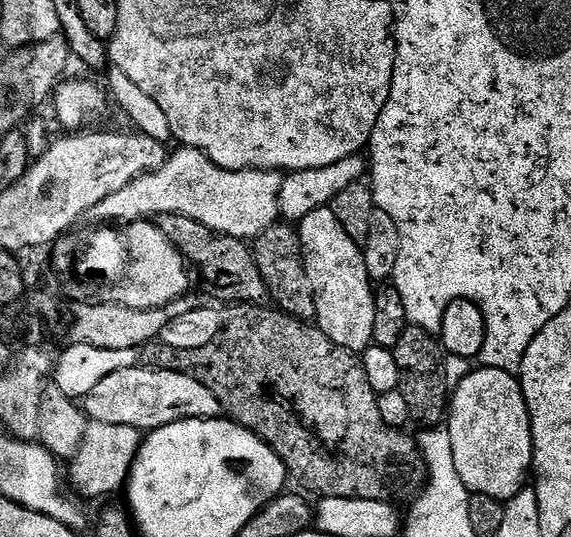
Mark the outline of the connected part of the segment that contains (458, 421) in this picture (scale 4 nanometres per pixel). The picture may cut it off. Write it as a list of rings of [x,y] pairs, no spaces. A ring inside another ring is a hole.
[[[477,368],[478,369],[472,370],[467,377],[460,378],[458,385],[456,381],[448,398],[448,428],[450,431],[450,438],[452,439],[452,459],[456,459],[456,471],[459,473],[460,479],[466,485],[466,488],[470,490],[471,494],[479,493],[480,495],[492,495],[492,499],[505,503],[514,498],[514,496],[522,490],[532,473],[532,466],[534,464],[534,444],[532,443],[530,416],[528,415],[528,407],[524,399],[521,380],[519,380],[515,374],[509,373],[508,371],[500,371],[499,369]]]

